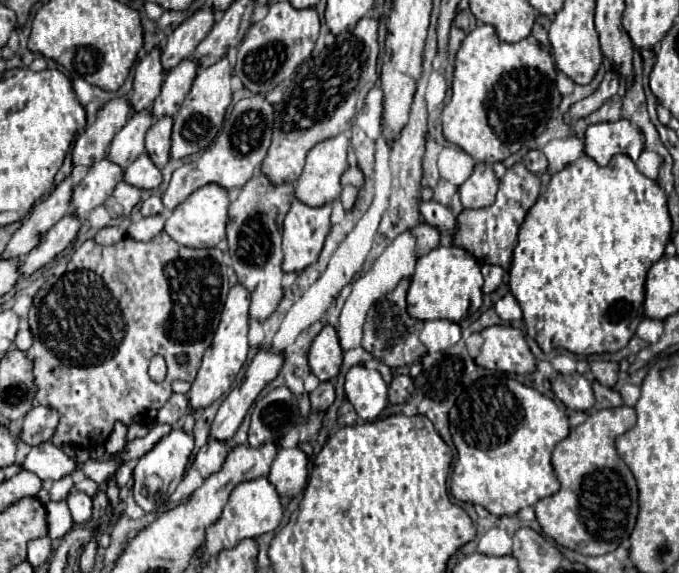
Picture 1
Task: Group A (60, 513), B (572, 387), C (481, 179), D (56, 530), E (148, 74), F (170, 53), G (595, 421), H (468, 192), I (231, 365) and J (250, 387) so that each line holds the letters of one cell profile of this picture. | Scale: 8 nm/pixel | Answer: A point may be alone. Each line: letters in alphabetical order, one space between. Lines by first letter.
A D
B
C H
E
F
G
I
J

